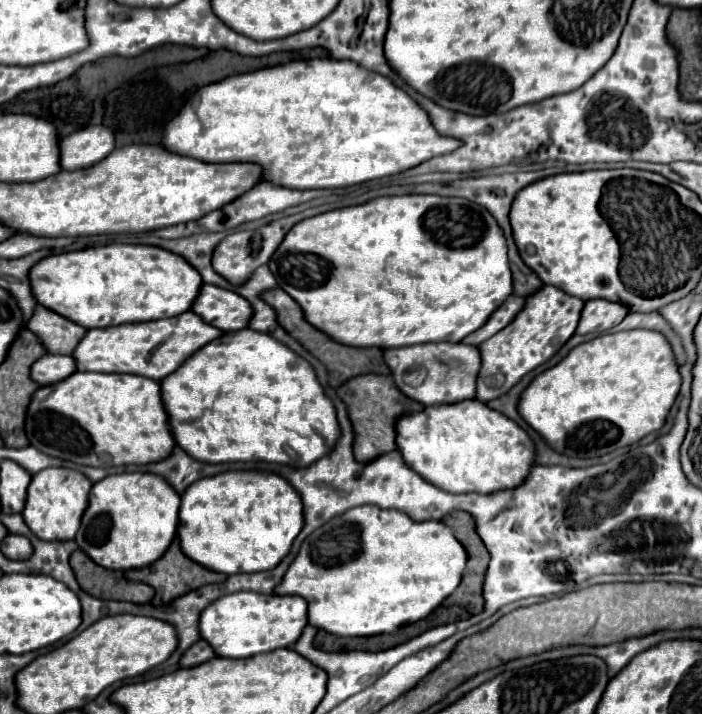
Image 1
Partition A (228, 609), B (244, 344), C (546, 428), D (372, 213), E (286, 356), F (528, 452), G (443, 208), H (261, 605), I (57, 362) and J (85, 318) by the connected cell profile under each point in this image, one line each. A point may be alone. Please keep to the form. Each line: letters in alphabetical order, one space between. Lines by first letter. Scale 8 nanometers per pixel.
A H
B E
C
D G
F
I
J

